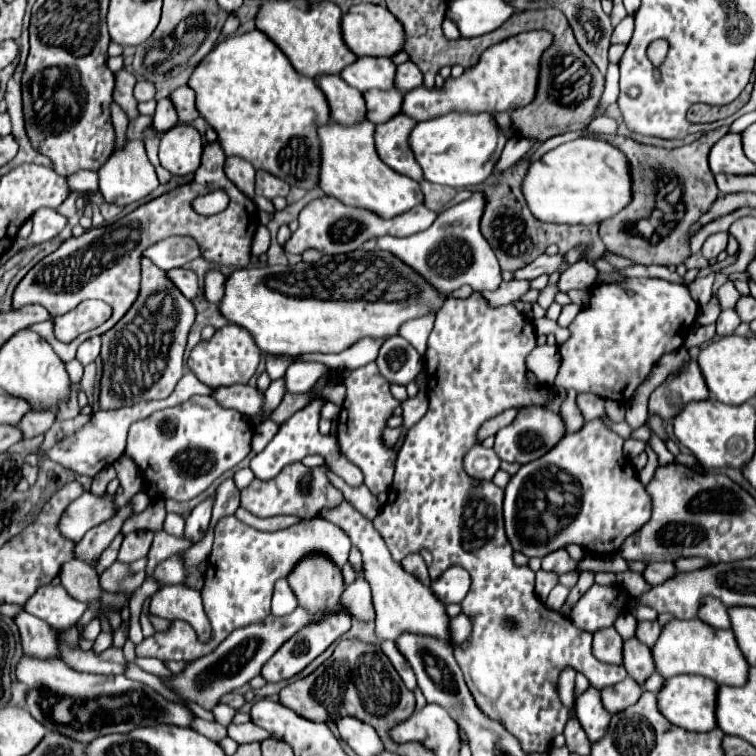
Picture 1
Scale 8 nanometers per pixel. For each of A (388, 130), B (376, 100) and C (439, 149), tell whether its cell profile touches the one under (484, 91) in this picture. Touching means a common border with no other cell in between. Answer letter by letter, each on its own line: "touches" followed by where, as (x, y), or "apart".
A: touches (410, 116)
B: touches (402, 102)
C: touches (456, 111)

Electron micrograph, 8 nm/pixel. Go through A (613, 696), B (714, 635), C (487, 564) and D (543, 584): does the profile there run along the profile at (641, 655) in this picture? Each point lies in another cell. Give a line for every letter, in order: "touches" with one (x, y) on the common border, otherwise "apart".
A: touches (634, 680)
B: touches (653, 659)
C: touches (625, 669)
D: apart

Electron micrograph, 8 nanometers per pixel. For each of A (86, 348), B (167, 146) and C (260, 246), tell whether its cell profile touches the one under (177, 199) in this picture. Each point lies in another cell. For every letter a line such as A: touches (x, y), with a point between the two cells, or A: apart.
A: touches (82, 342)
B: touches (201, 158)
C: touches (252, 239)

